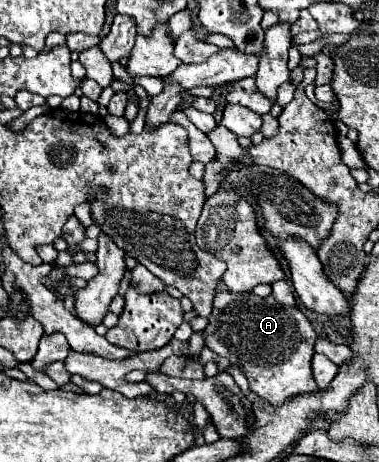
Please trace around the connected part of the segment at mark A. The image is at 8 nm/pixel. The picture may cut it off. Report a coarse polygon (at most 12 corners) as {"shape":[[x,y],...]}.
{"shape":[[217,293],[203,337],[271,405],[317,391],[295,305]]}

